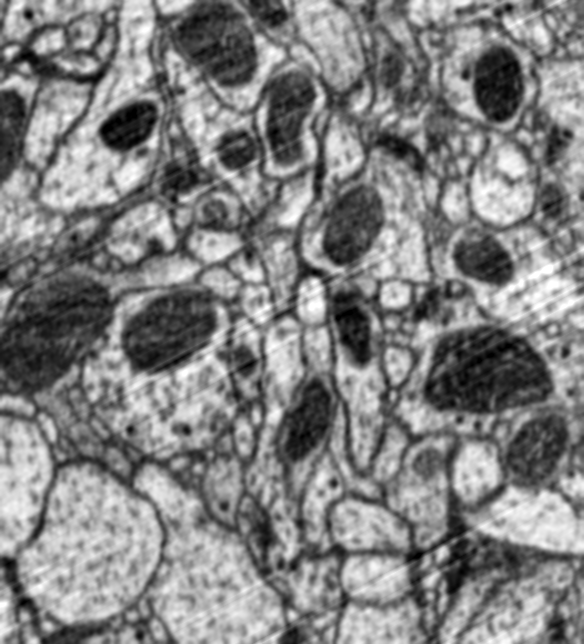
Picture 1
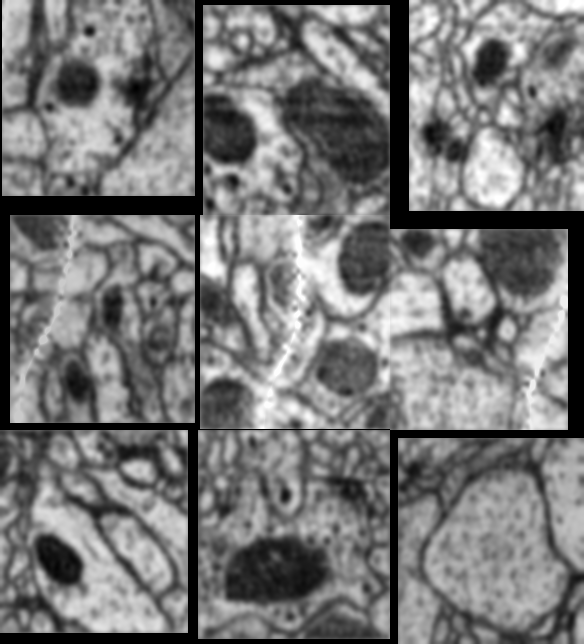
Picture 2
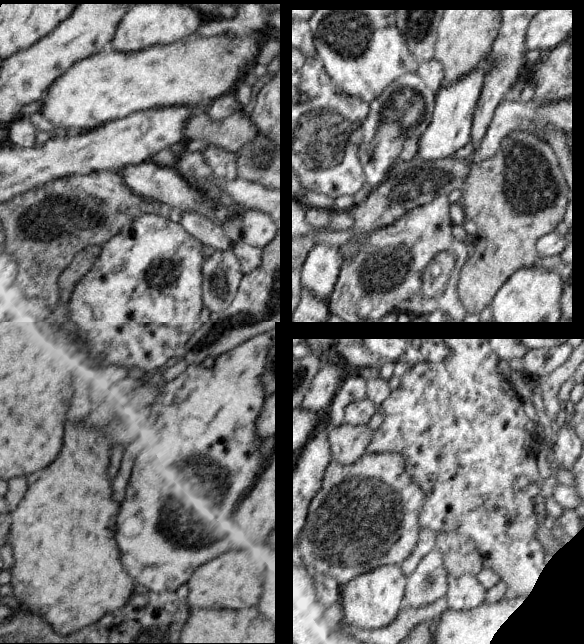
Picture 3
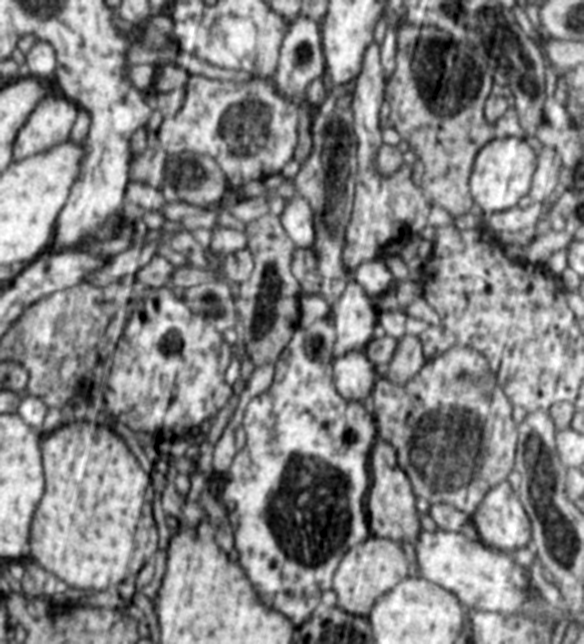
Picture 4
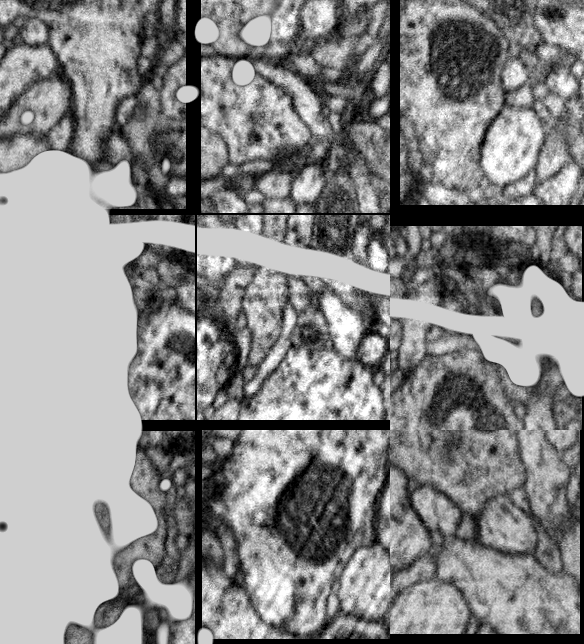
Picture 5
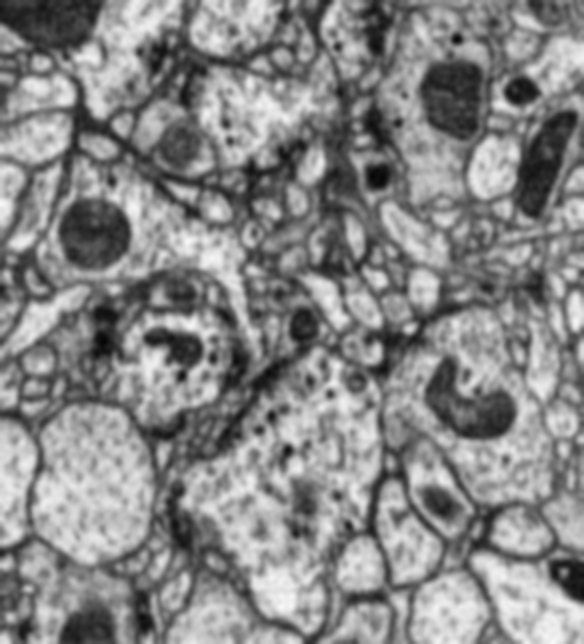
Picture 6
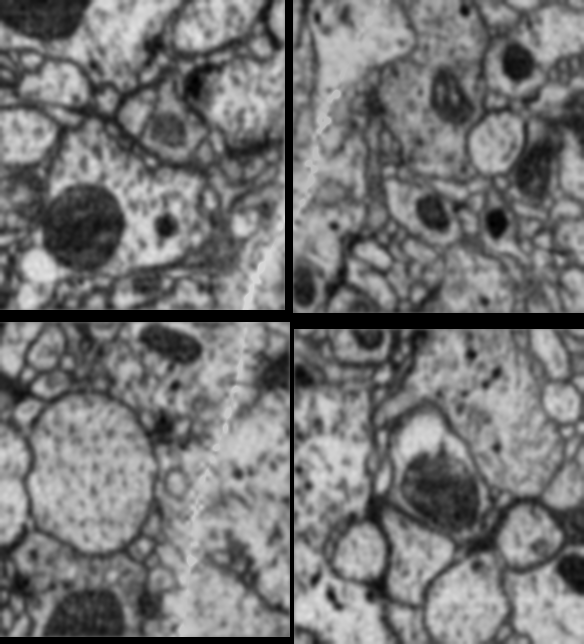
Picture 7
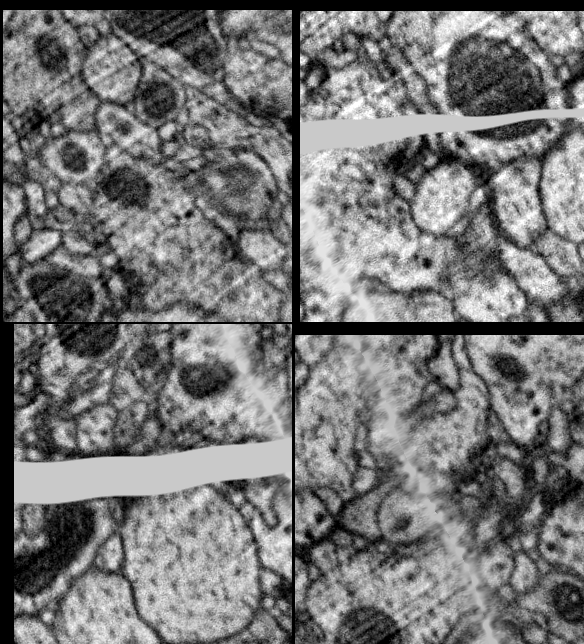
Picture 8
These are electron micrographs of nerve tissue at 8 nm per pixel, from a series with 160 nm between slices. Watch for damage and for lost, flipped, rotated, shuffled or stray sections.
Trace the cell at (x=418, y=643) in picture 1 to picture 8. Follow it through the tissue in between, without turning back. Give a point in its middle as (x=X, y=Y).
(x=580, y=189)

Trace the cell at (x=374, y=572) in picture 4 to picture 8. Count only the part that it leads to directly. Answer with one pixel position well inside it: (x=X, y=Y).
(x=442, y=198)

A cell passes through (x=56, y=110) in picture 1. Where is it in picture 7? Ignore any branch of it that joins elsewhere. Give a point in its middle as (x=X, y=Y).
(x=13, y=136)

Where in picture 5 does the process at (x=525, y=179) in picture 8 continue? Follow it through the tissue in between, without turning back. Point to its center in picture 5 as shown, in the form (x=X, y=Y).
(x=390, y=523)

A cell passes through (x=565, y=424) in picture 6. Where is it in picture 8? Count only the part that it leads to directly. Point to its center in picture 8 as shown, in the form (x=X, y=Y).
(x=262, y=247)

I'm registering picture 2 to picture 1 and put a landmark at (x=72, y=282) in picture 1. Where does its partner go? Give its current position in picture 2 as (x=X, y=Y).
(x=323, y=80)

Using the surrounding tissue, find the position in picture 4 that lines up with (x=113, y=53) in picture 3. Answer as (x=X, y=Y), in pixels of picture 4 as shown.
(x=20, y=168)

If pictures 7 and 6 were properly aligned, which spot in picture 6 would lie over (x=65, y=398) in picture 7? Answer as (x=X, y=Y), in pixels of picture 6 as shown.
(x=70, y=397)

